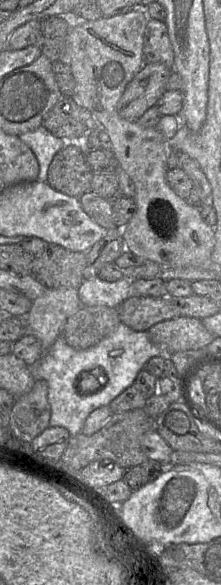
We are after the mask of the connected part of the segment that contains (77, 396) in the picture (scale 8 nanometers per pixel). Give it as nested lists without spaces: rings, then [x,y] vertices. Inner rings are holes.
[[[121,322],[111,334],[87,349],[74,349],[67,344],[63,336],[59,336],[52,347],[30,367],[34,379],[44,380],[48,385],[51,413],[49,426],[63,427],[70,436],[80,434],[86,418],[92,411],[101,406],[109,406],[113,399],[135,382],[136,376],[145,368],[146,363],[161,354],[167,353],[163,353],[161,347],[150,341],[146,331],[134,331]]]

